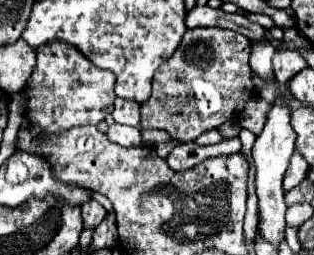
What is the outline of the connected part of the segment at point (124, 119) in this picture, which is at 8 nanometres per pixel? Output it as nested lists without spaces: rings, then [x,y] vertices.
[[[116,98],[112,118],[114,118],[114,122],[118,122],[118,124],[140,126],[140,104],[134,102],[134,100]]]

